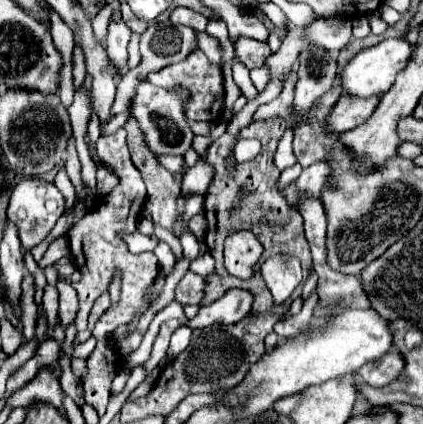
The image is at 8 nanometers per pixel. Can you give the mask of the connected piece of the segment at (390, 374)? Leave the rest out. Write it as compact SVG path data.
M391 350L387 356L371 362L371 364L365 364L363 368L359 368L357 374L369 386L385 386L391 380L395 380L401 374L403 368L405 368L403 356L397 350Z

